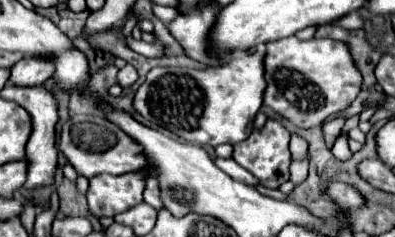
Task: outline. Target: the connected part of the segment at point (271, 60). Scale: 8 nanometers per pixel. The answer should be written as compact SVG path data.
M285 37L265 45L265 79L267 79L267 89L265 89L263 103L271 107L275 113L283 115L287 121L291 121L299 129L319 127L333 113L347 109L353 103L353 99L359 95L361 83L363 83L363 77L353 61L349 45L345 45L343 41L333 41L333 39L301 41L297 37Z

